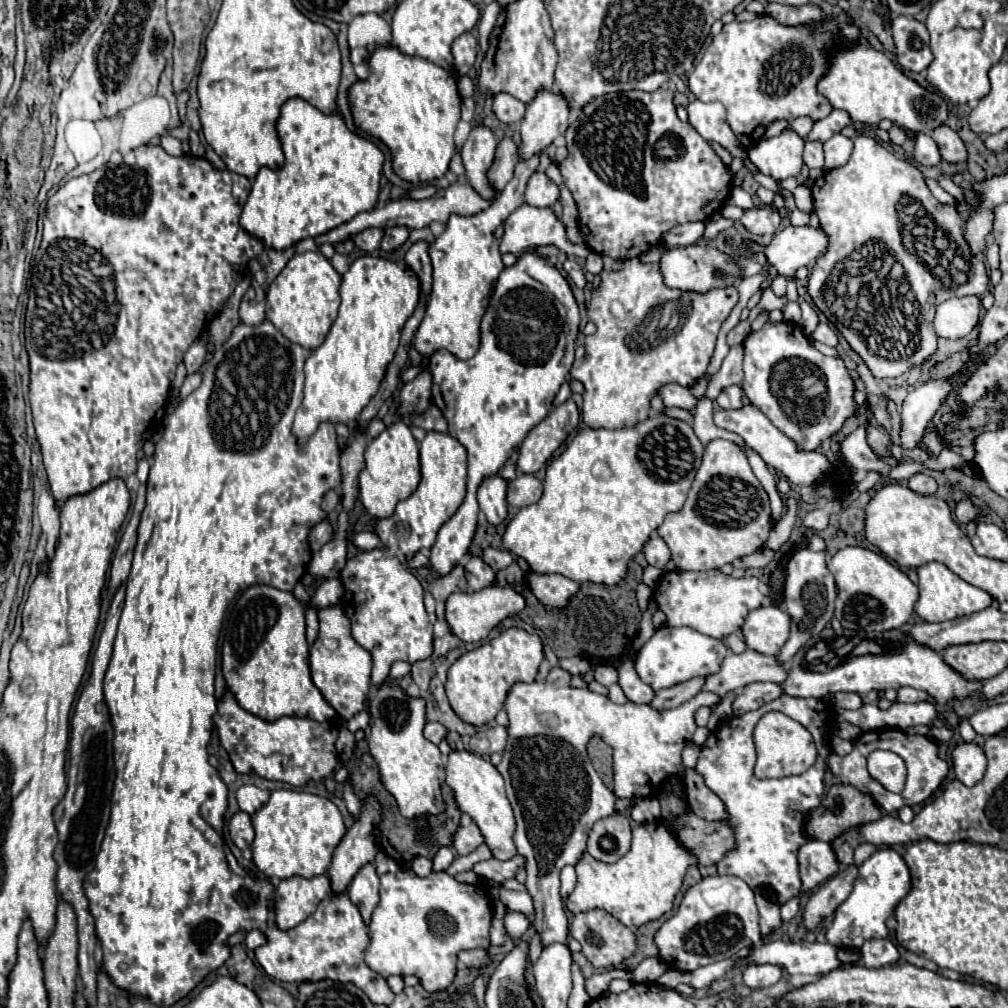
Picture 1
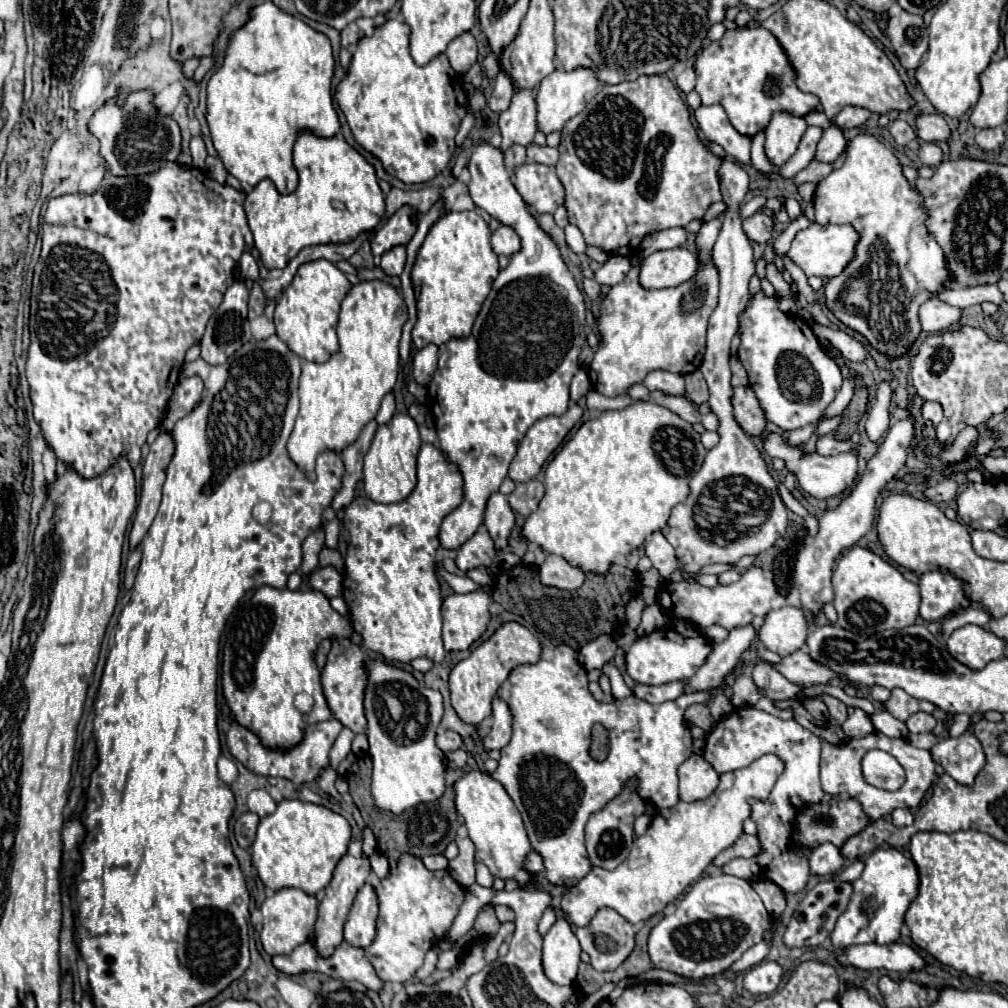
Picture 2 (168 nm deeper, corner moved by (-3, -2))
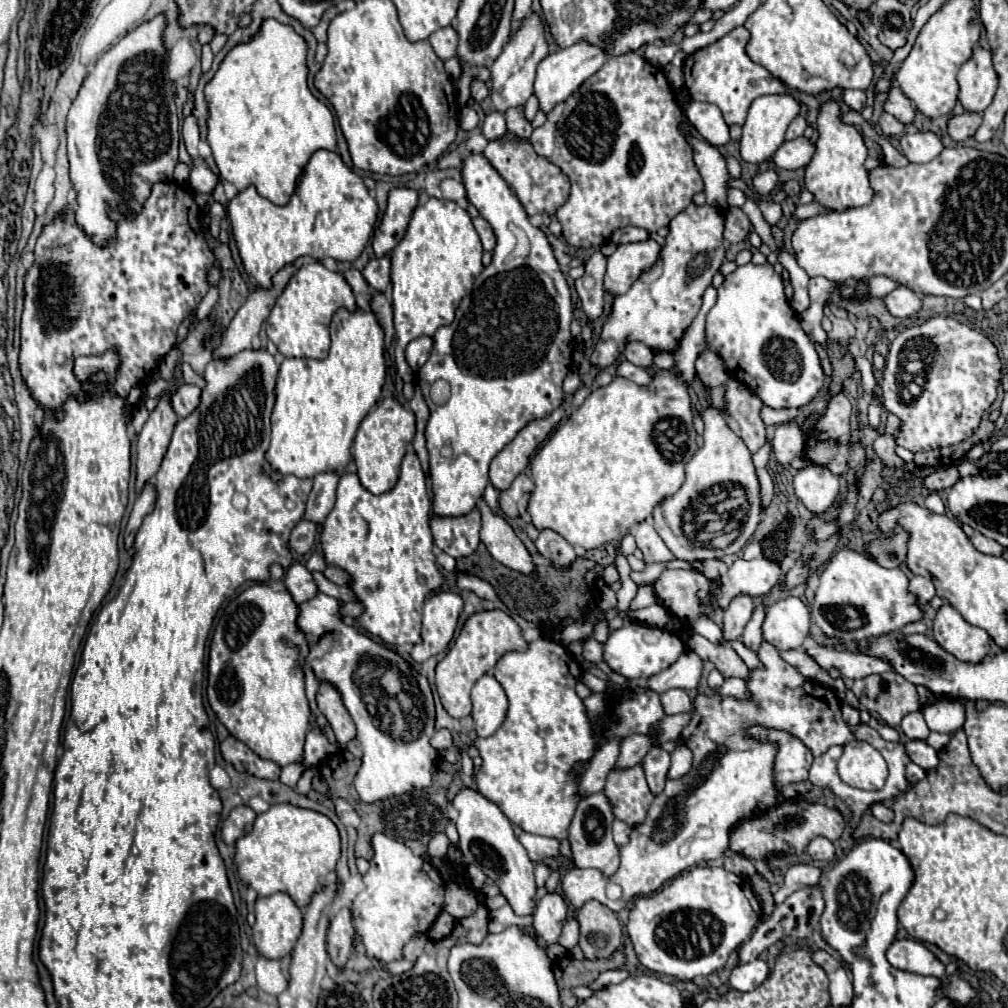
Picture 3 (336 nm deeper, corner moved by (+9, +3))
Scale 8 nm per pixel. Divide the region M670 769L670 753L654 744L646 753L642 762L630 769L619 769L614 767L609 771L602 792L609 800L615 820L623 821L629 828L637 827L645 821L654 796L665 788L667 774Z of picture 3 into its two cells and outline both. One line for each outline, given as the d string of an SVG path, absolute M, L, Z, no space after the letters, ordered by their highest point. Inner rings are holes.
M654 744L643 757L642 767L651 793L653 796L658 795L665 788L670 769L670 753Z
M642 762L630 769L611 769L602 792L609 800L615 820L623 821L629 828L645 821L651 802L654 801Z

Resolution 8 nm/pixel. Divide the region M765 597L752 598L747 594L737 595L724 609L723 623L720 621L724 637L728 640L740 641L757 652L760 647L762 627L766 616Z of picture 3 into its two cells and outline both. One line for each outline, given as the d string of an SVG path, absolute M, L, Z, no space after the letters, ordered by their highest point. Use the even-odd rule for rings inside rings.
M747 594L737 595L724 609L723 623L720 621L724 637L728 640L740 639L743 630L753 614L755 607L753 598Z
M760 596L758 598L753 598L755 607L753 609L753 614L747 626L743 630L740 641L752 649L753 652L757 652L758 647L760 647L762 636L762 627L766 616L766 606L764 605L765 597Z

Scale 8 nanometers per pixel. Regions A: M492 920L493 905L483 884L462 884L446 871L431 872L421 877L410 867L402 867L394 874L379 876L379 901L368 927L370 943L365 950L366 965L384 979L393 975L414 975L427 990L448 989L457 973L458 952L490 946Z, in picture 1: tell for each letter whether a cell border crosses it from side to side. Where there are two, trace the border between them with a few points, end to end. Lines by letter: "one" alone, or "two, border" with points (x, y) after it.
A: one

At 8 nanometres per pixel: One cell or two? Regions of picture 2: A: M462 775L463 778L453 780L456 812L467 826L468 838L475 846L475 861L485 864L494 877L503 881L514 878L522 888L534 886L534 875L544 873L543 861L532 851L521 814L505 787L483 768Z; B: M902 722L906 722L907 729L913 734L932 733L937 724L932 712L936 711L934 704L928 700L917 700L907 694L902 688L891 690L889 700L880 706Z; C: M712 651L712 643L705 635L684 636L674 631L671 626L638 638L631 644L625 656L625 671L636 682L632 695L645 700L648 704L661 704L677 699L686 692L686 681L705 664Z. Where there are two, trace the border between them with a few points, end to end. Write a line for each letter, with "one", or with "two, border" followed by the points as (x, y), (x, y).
A: two, border (532, 851), (524, 859), (523, 869), (533, 875)
B: two, border (930, 713), (921, 710), (915, 711), (906, 721)
C: two, border (685, 681), (675, 680), (657, 685), (636, 683)

